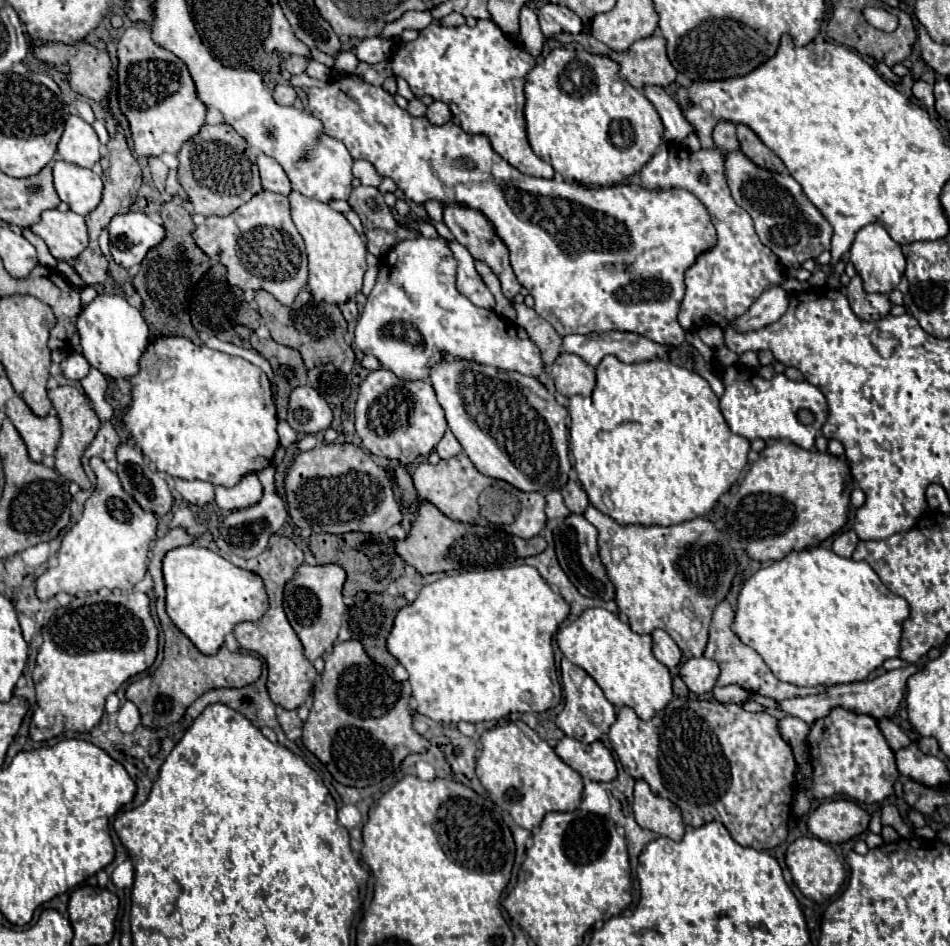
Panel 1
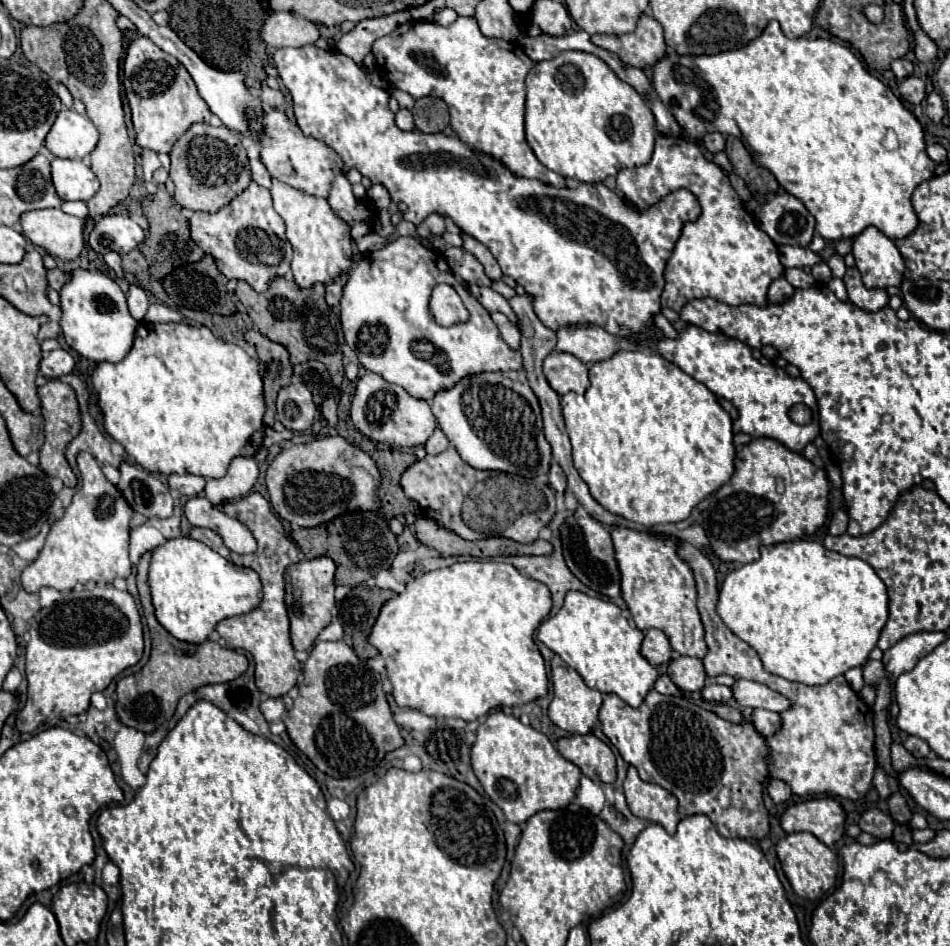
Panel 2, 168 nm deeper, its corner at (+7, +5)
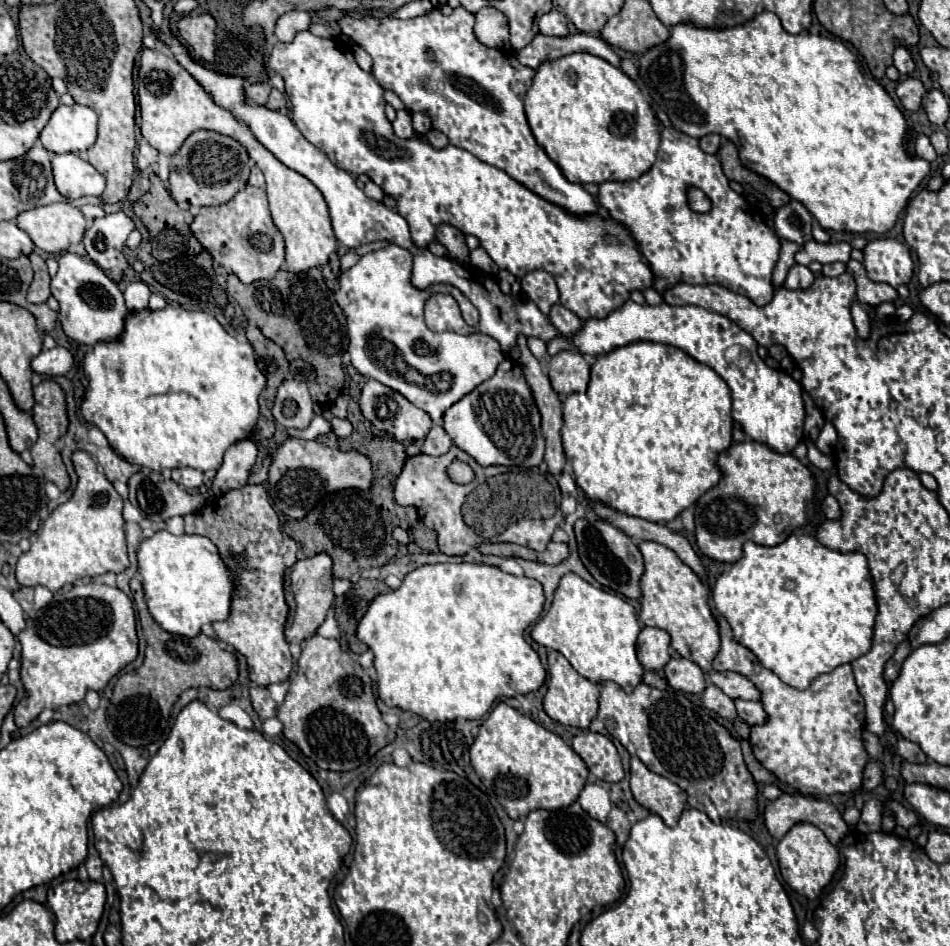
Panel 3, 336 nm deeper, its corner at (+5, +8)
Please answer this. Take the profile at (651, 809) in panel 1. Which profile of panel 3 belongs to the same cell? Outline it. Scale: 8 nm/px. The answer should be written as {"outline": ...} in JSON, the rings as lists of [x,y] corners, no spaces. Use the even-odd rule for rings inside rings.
{"outline":[[[637,756],[631,758],[629,772],[633,798],[649,812],[661,816],[667,826],[675,826],[681,812],[685,810],[687,794],[677,784],[671,784],[667,778],[647,770],[647,766]]]}

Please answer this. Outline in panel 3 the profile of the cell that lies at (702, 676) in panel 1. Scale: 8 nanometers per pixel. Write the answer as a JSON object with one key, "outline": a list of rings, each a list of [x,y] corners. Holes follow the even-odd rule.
{"outline":[[[687,658],[669,660],[665,664],[665,678],[667,678],[669,686],[673,686],[675,690],[681,690],[681,692],[701,694],[705,688],[703,670]]]}

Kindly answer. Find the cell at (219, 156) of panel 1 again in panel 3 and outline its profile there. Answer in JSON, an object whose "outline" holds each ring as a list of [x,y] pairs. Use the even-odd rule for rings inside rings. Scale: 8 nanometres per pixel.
{"outline":[[[197,130],[181,146],[173,158],[173,172],[169,176],[169,192],[175,202],[189,206],[219,206],[229,202],[249,180],[249,154],[241,142],[231,136]]]}

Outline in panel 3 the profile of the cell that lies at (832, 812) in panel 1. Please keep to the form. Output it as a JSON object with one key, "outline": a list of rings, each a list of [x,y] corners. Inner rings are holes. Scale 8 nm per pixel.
{"outline":[[[781,794],[765,806],[765,824],[773,838],[781,840],[797,822],[815,824],[831,844],[837,844],[849,834],[849,826],[831,802],[801,794]]]}

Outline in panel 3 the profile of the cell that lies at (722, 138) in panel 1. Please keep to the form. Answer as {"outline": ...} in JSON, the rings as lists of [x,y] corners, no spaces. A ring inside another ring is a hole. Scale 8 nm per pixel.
{"outline":[[[707,134],[701,138],[701,150],[707,154],[717,154],[721,146],[721,136],[719,134]]]}

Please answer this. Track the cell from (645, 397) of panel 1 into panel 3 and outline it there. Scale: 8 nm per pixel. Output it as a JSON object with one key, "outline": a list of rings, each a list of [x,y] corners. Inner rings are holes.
{"outline":[[[635,342],[635,344],[627,344],[621,348],[611,350],[609,354],[601,356],[593,366],[591,366],[591,382],[587,388],[587,396],[585,394],[569,394],[567,400],[563,402],[563,446],[565,446],[565,454],[573,466],[575,472],[575,482],[577,486],[593,500],[599,500],[619,512],[625,512],[629,516],[637,516],[649,522],[669,522],[673,518],[677,518],[685,508],[693,506],[707,490],[711,490],[721,478],[723,472],[717,464],[717,458],[721,452],[725,452],[731,446],[731,430],[733,430],[733,418],[731,418],[731,390],[727,388],[725,380],[721,380],[711,368],[691,360],[687,354],[679,352],[679,348],[671,348],[665,344],[651,344],[651,342]],[[585,398],[597,402],[603,410],[599,412],[599,416],[591,416],[595,414],[595,410],[587,412],[587,402]]]}

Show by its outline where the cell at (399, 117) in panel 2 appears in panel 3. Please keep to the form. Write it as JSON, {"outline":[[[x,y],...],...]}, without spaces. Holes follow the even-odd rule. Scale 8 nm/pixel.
{"outline":[[[397,110],[397,118],[393,122],[393,128],[399,138],[413,138],[415,136],[415,130],[411,126],[411,114],[407,110]]]}

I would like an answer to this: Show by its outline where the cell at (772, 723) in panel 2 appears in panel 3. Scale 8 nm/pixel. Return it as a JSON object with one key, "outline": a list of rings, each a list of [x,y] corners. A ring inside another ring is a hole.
{"outline":[[[735,700],[737,714],[747,724],[763,724],[767,720],[767,712],[763,710],[761,702],[747,702],[747,700]]]}

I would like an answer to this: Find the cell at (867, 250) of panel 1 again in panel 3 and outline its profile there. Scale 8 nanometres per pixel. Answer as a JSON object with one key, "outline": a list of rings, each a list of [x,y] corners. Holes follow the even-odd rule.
{"outline":[[[877,238],[867,242],[863,256],[863,266],[873,282],[885,282],[895,288],[899,284],[907,284],[913,274],[909,248],[893,238]]]}

